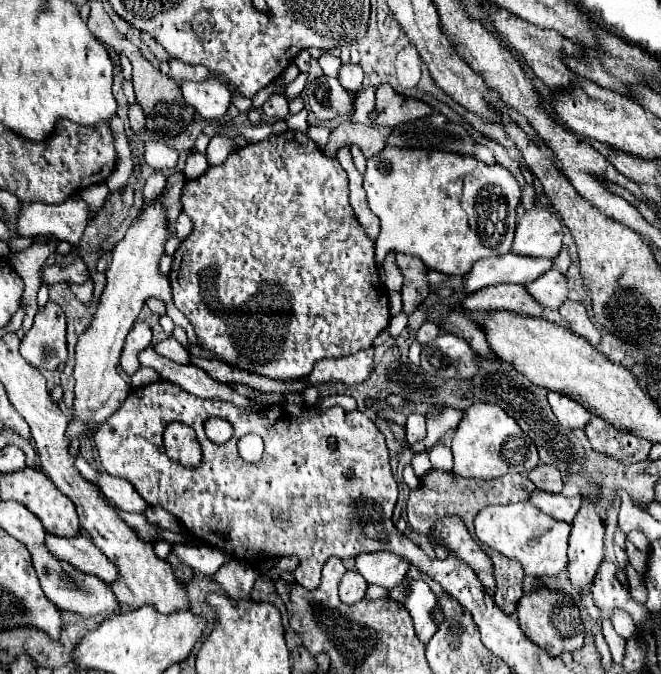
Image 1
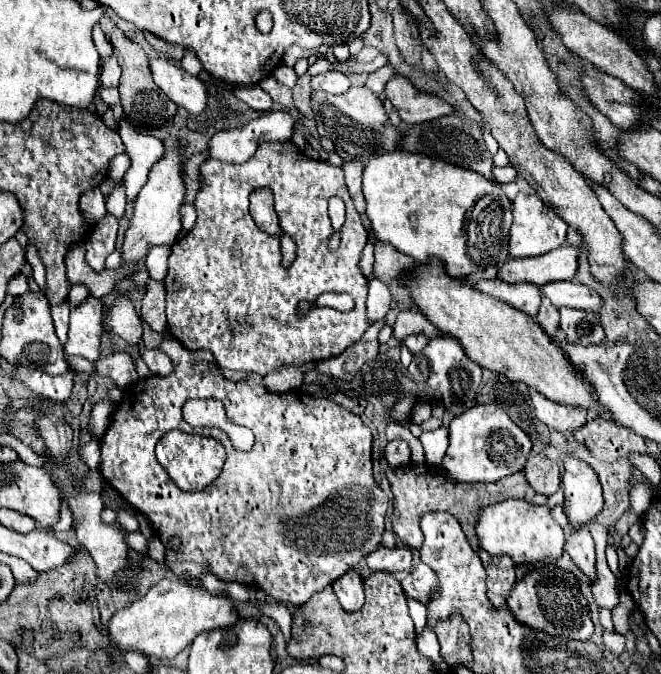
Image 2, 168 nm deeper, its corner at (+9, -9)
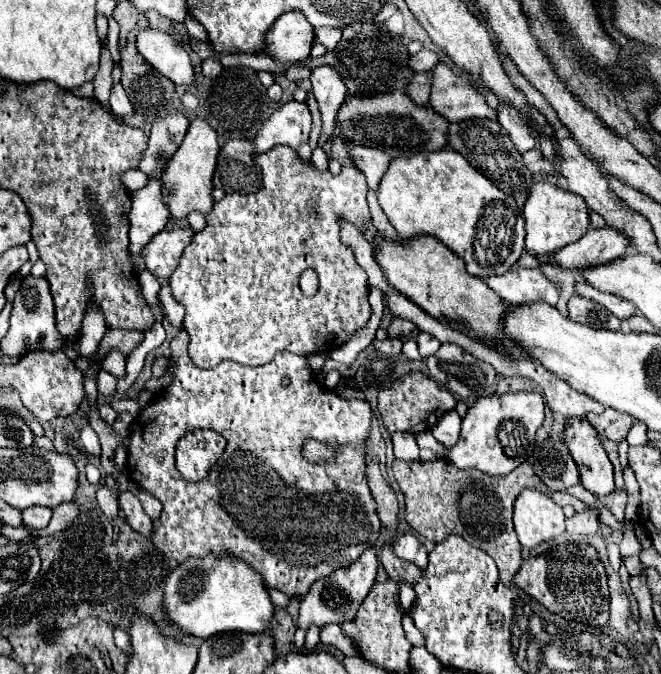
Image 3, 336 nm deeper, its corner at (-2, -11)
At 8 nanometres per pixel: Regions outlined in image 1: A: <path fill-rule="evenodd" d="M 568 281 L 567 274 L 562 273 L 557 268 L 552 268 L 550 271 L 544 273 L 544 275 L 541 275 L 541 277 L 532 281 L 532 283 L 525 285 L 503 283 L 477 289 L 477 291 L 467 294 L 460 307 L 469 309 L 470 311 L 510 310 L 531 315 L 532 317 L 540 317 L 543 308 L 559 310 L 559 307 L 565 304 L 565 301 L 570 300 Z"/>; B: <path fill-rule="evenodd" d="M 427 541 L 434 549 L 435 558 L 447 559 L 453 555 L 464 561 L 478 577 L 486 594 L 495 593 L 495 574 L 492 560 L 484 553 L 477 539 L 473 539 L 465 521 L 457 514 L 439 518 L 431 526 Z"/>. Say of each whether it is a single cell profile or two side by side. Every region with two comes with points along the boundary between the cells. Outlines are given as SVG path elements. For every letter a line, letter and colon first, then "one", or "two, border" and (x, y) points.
A: two, border (525, 285), (525, 288), (543, 307)
B: one

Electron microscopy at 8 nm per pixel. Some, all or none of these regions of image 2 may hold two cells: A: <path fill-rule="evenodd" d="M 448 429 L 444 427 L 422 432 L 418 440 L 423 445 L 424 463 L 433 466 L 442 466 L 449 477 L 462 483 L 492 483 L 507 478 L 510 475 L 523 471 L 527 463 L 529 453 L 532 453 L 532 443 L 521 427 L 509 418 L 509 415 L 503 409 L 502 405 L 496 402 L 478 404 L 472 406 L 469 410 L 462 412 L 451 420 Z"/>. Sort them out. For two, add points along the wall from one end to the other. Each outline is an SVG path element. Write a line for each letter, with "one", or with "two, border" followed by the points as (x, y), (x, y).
A: two, border (448, 429), (448, 445), (441, 464)

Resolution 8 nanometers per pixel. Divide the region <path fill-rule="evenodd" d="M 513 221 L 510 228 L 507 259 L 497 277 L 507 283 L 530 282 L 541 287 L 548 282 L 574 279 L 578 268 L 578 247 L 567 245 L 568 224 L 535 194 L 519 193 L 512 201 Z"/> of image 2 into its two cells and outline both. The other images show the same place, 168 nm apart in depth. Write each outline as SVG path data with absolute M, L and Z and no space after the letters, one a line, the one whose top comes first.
M519 193L512 201L513 221L510 228L508 251L510 258L527 258L553 252L566 244L568 224L535 194Z
M563 244L541 256L510 258L499 267L497 277L507 283L530 282L541 287L548 282L574 279L578 268L578 247Z

